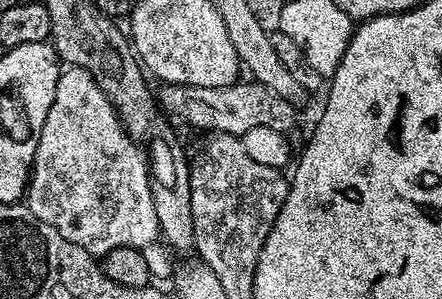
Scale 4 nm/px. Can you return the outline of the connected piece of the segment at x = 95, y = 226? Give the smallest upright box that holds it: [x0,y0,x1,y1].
[26,67,161,257]

